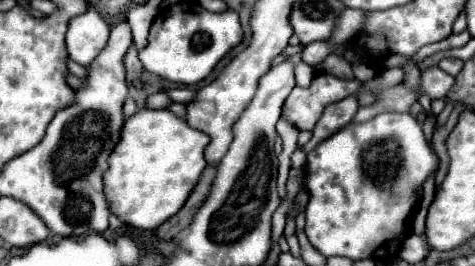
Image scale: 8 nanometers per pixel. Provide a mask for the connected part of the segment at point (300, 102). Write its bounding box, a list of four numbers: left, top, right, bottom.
[283,72,359,130]

